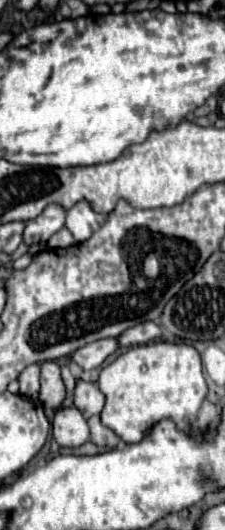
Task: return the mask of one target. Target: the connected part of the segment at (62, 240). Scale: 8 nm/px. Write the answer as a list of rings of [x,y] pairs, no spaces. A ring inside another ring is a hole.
[[[64,227],[60,229],[56,235],[52,235],[52,239],[48,241],[50,249],[58,249],[58,247],[70,247],[74,243],[74,237],[70,235],[70,231]]]

